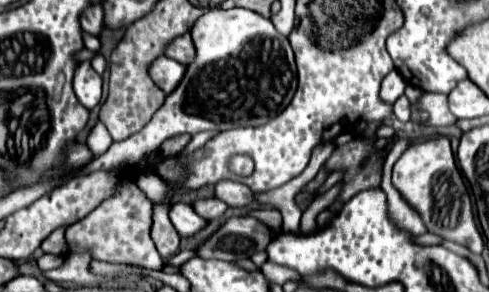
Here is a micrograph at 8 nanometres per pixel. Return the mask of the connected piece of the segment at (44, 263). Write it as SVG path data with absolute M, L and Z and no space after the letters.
M42 255L42 257L38 259L38 267L40 267L40 271L50 271L50 269L54 269L54 267L62 265L62 261L64 261L64 257L56 257L56 255Z

